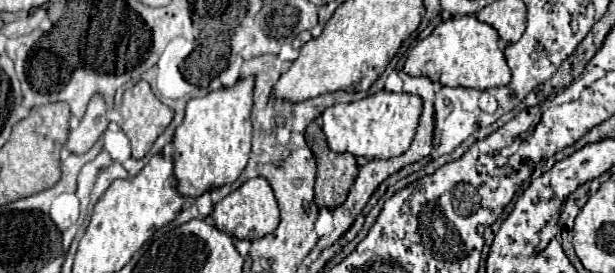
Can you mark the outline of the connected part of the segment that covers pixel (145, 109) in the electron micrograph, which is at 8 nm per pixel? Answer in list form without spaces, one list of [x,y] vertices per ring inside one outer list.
[[[146,80],[136,82],[132,90],[124,92],[120,114],[122,130],[132,144],[132,158],[144,158],[174,118],[174,110],[154,96]]]

